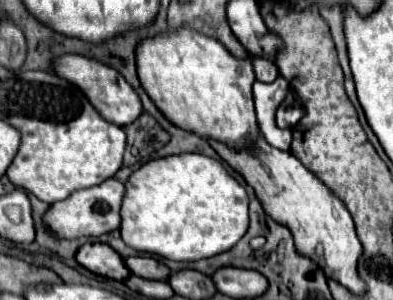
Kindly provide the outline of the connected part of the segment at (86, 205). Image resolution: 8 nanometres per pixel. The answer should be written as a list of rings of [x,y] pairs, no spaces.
[[[111,177],[97,187],[75,191],[65,201],[53,203],[49,207],[49,211],[45,213],[45,225],[51,229],[53,235],[65,237],[65,239],[99,237],[103,233],[115,231],[121,223],[119,209],[121,209],[121,203],[123,203],[123,195],[125,195],[125,185],[121,181],[117,181],[115,177]]]

